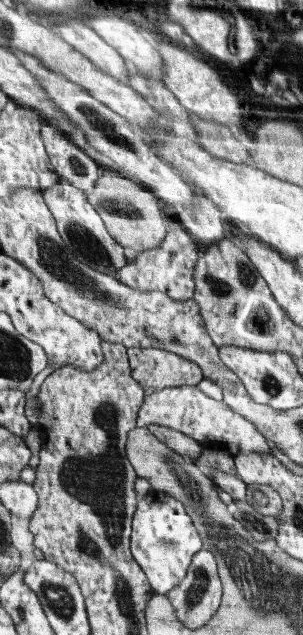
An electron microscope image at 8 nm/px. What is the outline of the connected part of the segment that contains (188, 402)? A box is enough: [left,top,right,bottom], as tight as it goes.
[138,386,272,456]

